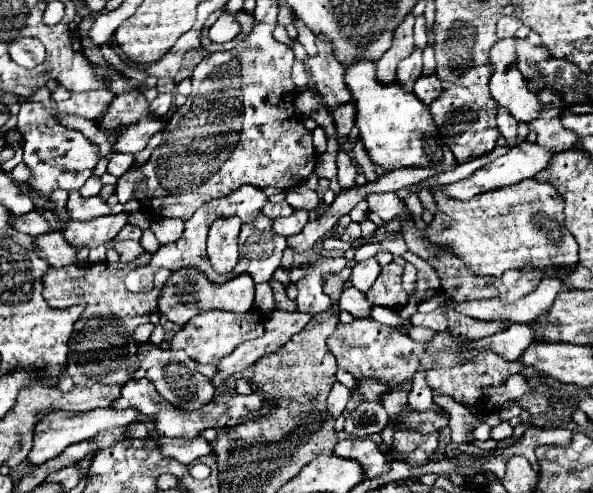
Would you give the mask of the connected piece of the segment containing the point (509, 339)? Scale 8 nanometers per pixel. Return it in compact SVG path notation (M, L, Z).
M511 324L507 330L475 340L467 348L491 348L505 360L517 360L521 352L535 340L535 328L531 324Z

